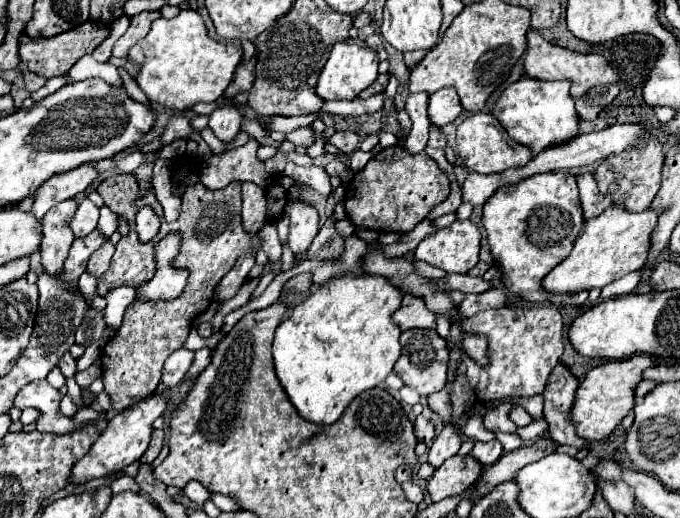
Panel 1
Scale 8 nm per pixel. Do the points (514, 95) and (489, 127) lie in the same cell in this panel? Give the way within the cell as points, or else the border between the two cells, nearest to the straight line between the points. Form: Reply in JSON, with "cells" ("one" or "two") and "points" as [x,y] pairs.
{"cells":"two","points":[[490,111],[503,125],[508,137],[519,144],[523,144],[523,146],[527,146],[534,157]]}

